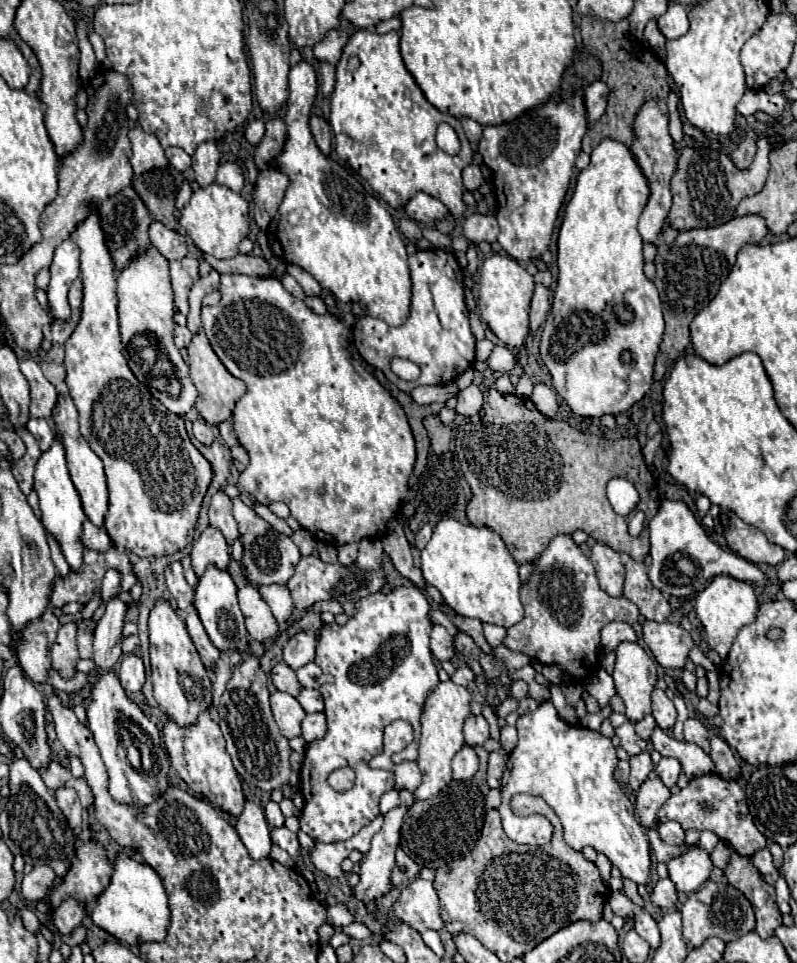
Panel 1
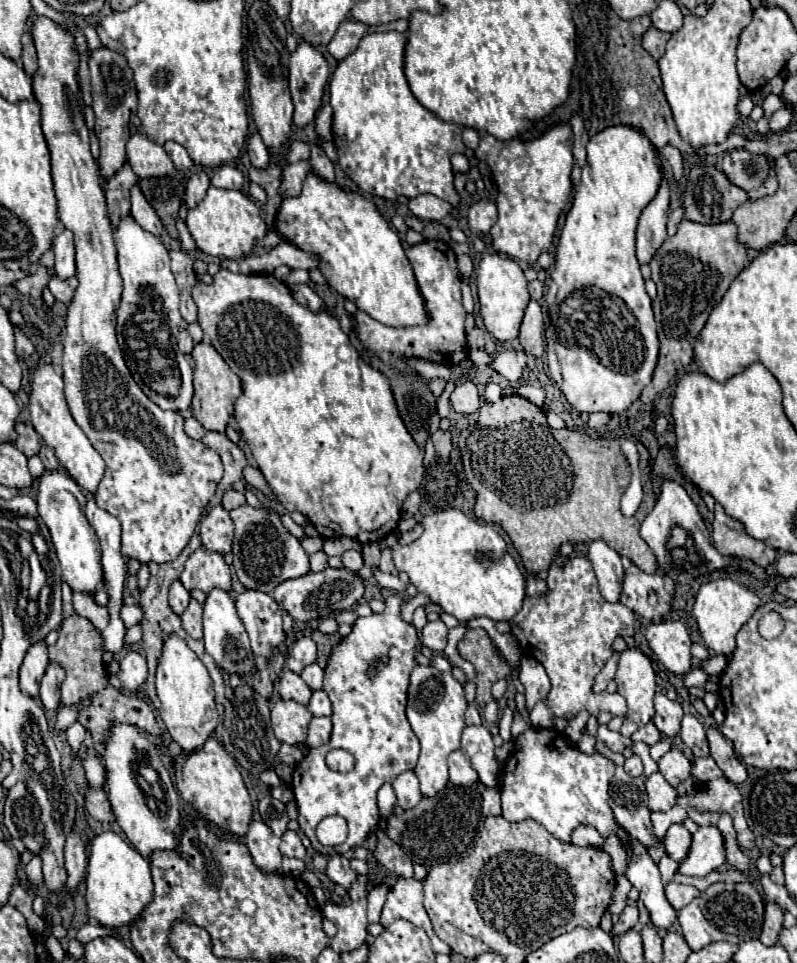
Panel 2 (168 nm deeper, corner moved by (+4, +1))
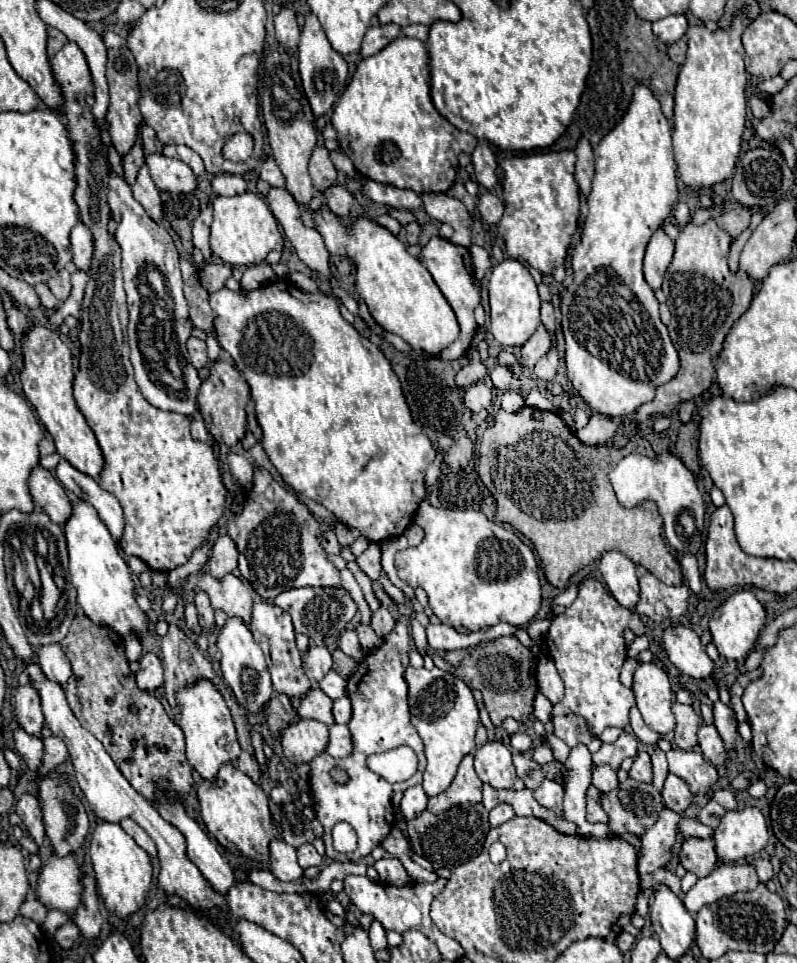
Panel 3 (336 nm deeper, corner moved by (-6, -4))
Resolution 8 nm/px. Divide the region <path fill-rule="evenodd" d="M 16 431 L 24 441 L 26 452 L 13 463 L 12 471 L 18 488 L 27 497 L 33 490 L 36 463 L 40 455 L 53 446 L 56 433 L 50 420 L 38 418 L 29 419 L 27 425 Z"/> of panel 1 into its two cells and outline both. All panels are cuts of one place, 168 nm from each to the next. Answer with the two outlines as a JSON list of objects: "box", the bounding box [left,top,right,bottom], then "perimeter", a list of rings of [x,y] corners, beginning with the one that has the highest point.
[{"box":[27,418,56,453],"perimeter":[[[38,418],[29,419],[27,428],[34,435],[42,453],[47,452],[53,446],[56,433],[50,420]]]},{"box":[12,425,42,497],"perimeter":[[[27,425],[16,431],[24,441],[26,452],[20,460],[13,463],[12,471],[14,479],[18,483],[18,488],[20,488],[27,497],[30,495],[31,490],[33,490],[36,463],[38,462],[40,455],[42,455],[42,452],[40,451],[34,435],[28,431]]]}]

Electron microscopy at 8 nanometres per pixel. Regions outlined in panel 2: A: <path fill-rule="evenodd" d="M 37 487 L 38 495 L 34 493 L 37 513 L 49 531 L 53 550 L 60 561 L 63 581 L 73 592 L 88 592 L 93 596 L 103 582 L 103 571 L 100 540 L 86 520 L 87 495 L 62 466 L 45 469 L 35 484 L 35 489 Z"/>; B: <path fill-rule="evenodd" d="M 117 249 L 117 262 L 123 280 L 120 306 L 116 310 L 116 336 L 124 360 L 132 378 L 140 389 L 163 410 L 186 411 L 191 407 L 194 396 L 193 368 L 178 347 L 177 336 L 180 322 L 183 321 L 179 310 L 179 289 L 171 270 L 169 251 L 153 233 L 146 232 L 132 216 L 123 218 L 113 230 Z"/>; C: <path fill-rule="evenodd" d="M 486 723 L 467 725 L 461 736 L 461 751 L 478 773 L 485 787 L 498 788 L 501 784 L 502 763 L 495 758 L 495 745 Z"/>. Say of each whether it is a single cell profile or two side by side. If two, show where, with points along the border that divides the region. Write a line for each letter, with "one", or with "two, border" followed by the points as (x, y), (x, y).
A: one
B: one
C: one

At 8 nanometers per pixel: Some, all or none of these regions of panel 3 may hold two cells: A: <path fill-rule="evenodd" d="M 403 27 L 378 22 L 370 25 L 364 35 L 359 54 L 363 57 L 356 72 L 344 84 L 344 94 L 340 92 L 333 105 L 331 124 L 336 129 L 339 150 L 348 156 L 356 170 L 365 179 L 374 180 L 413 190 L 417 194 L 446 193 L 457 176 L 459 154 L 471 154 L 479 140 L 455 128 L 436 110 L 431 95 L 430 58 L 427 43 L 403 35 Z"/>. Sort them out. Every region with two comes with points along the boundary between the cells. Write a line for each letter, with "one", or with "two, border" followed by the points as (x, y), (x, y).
A: two, border (402, 35), (400, 34), (372, 55), (363, 58)

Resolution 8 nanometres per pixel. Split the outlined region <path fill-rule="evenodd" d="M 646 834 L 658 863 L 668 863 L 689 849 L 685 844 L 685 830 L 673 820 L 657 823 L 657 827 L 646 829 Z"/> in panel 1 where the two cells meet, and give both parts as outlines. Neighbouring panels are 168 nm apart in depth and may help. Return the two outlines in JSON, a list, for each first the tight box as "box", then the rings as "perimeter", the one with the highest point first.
[{"box":[657,820,685,847],"perimeter":[[[668,820],[663,823],[657,823],[657,830],[663,842],[671,846],[680,847],[685,843],[685,830],[680,823]]]},{"box":[646,826,689,863],"perimeter":[[[652,826],[651,828],[646,829],[646,834],[650,847],[652,848],[652,851],[654,852],[653,854],[658,863],[668,863],[670,862],[670,859],[676,858],[676,856],[682,854],[683,851],[687,851],[689,849],[689,845],[685,843],[683,846],[676,847],[663,842],[662,838],[660,838],[657,827]]]}]

